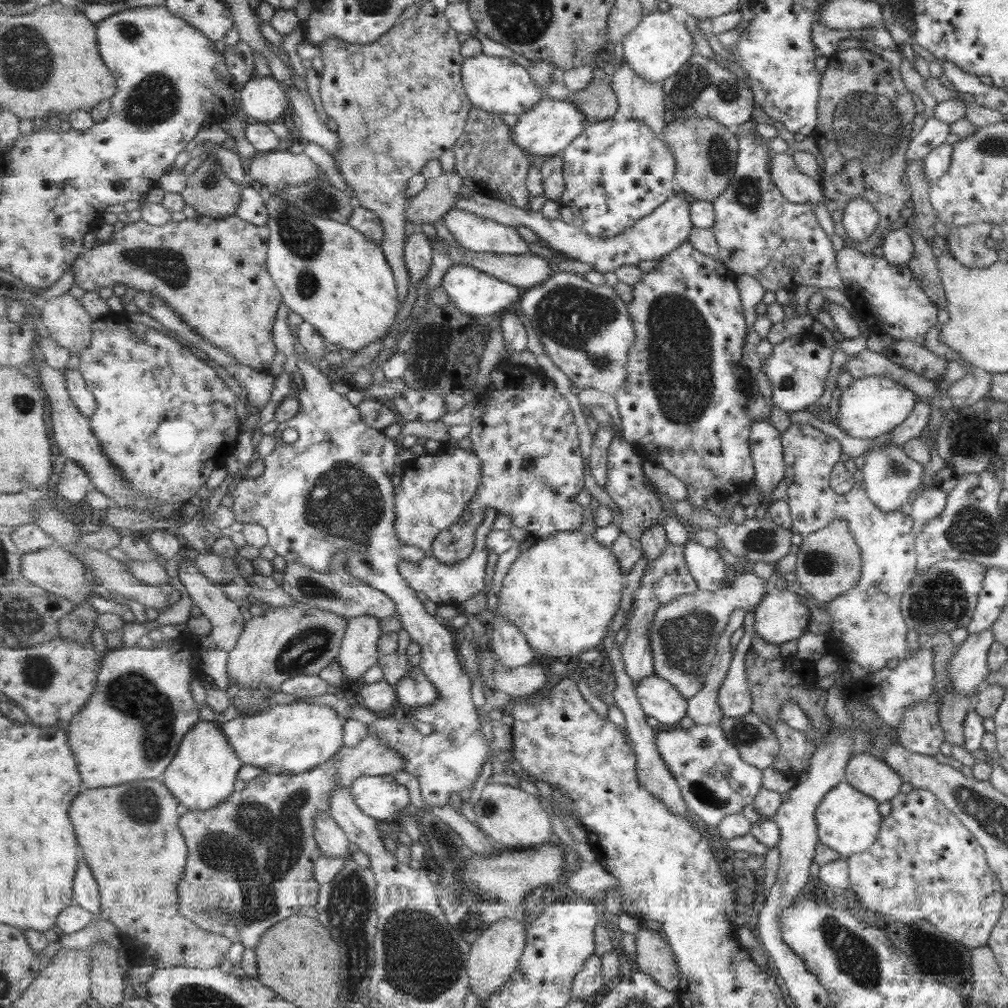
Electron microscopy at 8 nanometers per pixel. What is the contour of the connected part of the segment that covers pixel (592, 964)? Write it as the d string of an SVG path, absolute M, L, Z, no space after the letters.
M593 955L587 960L583 970L576 976L573 982L572 999L587 999L595 996L601 988L608 988L609 982L603 976L601 957Z

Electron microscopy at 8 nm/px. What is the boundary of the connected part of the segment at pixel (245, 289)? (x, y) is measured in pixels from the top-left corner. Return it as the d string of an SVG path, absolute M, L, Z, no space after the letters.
M237 215L225 219L195 216L183 221L153 225L142 218L112 234L109 242L96 245L73 264L75 284L85 291L112 288L117 282L137 291L161 295L193 329L215 346L231 353L239 363L257 371L268 372L278 348L274 341L274 324L283 295L268 269L270 229L243 220Z

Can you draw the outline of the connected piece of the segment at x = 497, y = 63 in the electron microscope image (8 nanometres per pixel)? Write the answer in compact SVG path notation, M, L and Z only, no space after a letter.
M483 51L467 57L462 72L465 90L472 104L488 112L520 118L547 97L545 91L535 83L531 71L526 66L516 64L511 58L490 56L487 51Z

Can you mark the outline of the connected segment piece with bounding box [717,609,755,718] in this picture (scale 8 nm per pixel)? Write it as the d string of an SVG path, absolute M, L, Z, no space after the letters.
M750 609L744 613L743 636L739 638L737 646L731 650L732 660L727 668L727 674L723 677L719 689L717 689L717 706L722 716L738 718L750 713L751 693L747 688L744 671L744 656L751 650L753 632L753 611Z

